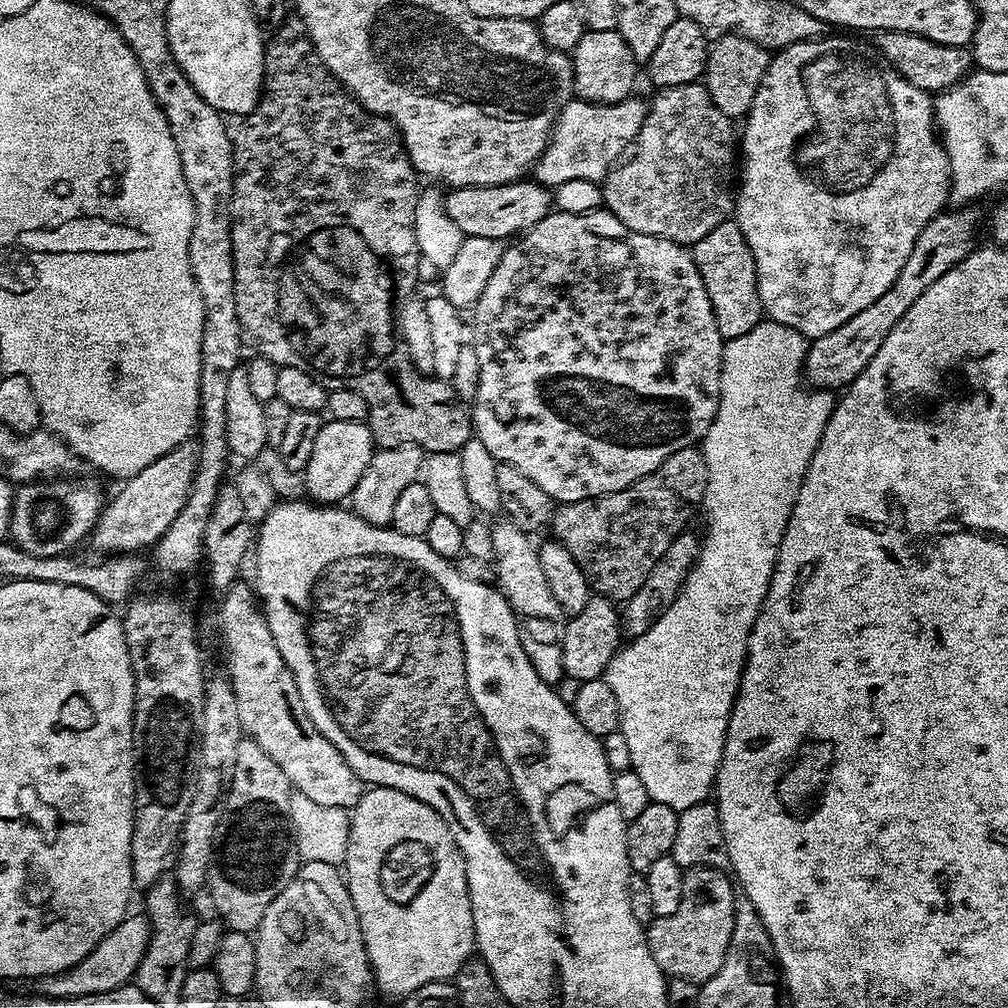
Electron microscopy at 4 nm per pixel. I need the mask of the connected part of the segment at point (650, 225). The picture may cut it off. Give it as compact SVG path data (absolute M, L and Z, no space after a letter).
M703 83L662 88L655 94L657 96L648 104L642 130L636 135L636 143L627 157L628 164L617 163L602 181L603 207L615 214L618 222L638 234L650 234L691 246L733 215L734 181L738 176L738 132L732 129L730 117L714 106L714 98L710 98Z

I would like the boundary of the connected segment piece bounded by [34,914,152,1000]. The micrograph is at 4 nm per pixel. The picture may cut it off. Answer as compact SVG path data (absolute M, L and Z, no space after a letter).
M125 915L124 920L82 962L78 962L65 972L59 972L53 976L42 976L35 981L35 991L42 996L49 996L52 1000L61 1000L71 996L93 996L109 992L115 988L123 988L135 977L138 966L148 949L148 943L152 937L152 926L147 915Z

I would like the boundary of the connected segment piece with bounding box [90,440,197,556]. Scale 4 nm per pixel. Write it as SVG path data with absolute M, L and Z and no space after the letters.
M184 441L173 451L168 451L146 469L129 477L122 490L104 506L92 528L90 545L99 555L127 555L153 547L181 513L189 496L193 476L197 468L197 445Z

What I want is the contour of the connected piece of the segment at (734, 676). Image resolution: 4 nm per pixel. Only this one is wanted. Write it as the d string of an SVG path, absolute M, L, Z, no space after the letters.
M767 318L761 319L760 323L754 326L754 330L725 343L724 365L720 371L720 405L716 411L714 422L709 426L708 433L705 434L702 441L702 451L706 458L706 470L708 471L708 485L702 505L702 516L704 512L704 520L708 523L708 529L702 532L700 557L696 559L695 566L690 570L678 598L674 598L672 605L665 608L664 613L654 622L654 626L650 626L650 630L646 630L646 634L635 637L631 642L625 643L621 647L603 674L603 679L607 680L610 690L614 690L614 698L618 698L619 732L624 735L630 746L631 771L636 772L638 778L642 778L651 803L670 806L677 814L685 812L690 806L705 803L713 795L716 771L722 762L722 750L726 746L726 738L728 737L732 707L740 689L744 661L748 659L750 630L758 618L760 608L768 593L776 565L776 555L780 549L786 526L790 522L790 514L794 510L798 490L802 486L804 475L810 466L810 458L814 458L814 450L818 450L818 442L826 430L832 411L836 408L836 400L831 391L809 390L802 383L804 360L808 357L808 345L809 341L798 330L794 330L790 326L782 326L777 320Z

